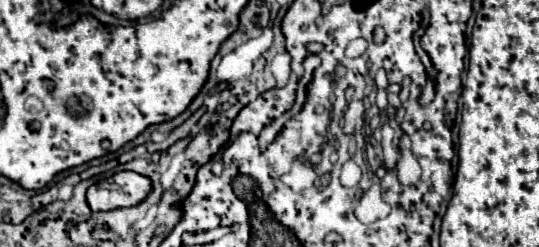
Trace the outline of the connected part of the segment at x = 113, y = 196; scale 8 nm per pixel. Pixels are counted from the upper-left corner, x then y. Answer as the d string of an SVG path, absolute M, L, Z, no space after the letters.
M118 172L102 184L88 188L88 204L94 212L116 210L122 206L136 206L152 192L152 180L138 172Z

